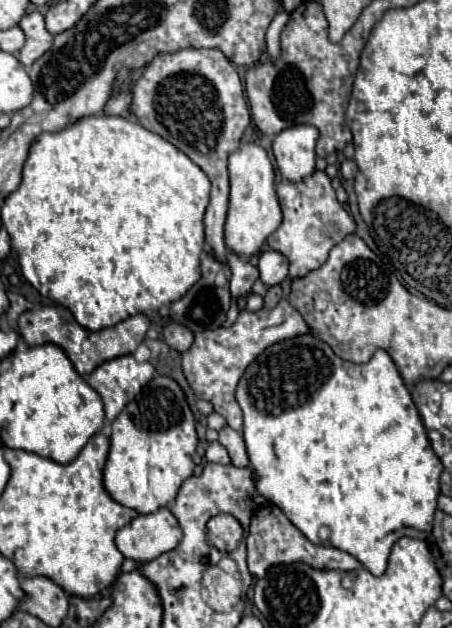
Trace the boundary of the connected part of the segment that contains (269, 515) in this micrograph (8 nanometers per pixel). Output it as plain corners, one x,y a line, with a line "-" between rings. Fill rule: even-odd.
264,505
254,513
246,543
248,543
248,569
254,579
262,579
266,571
274,565
290,565
290,563
306,563
314,569
342,569
342,571
354,571
362,567
358,559
340,549
310,543
276,505

